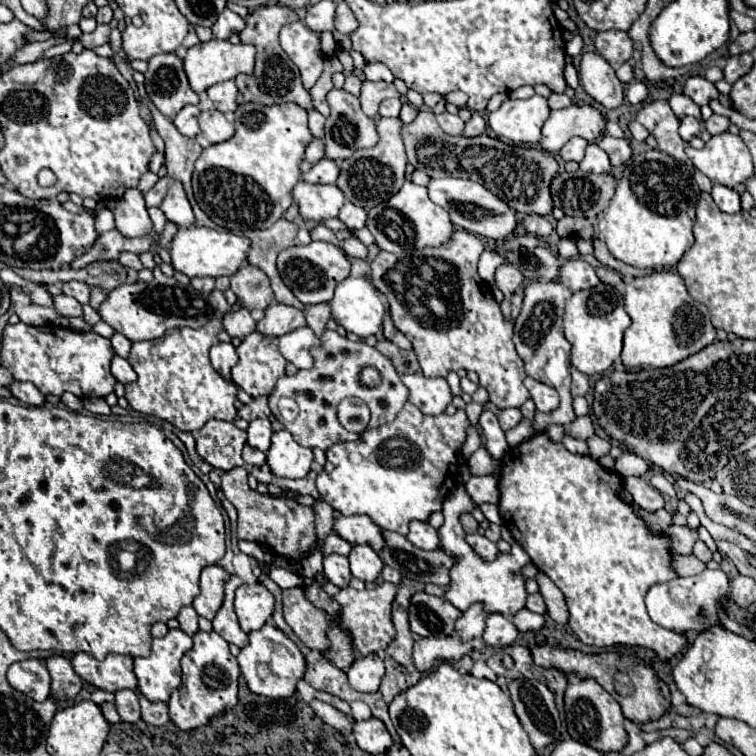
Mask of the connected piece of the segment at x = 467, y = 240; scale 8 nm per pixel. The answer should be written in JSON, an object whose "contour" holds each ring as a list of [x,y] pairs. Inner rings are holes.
{"contour":[[[456,228],[448,242],[434,248],[420,248],[404,254],[380,252],[370,262],[372,282],[388,300],[388,308],[392,320],[396,322],[396,328],[412,342],[424,376],[446,378],[448,372],[474,370],[480,376],[480,386],[488,390],[490,402],[494,402],[500,410],[520,408],[530,398],[530,392],[522,384],[526,378],[524,362],[520,362],[520,356],[514,350],[514,342],[512,342],[514,324],[504,322],[500,306],[490,294],[488,282],[484,282],[476,272],[482,250],[484,244],[478,236],[474,236],[468,230]]]}

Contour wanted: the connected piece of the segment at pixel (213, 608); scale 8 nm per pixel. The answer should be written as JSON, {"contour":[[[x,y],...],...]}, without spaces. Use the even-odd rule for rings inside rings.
{"contour":[[[208,566],[208,568],[202,570],[202,574],[200,574],[200,594],[192,602],[198,616],[204,616],[208,620],[214,618],[214,614],[222,606],[224,582],[228,578],[230,578],[228,572],[220,566]]]}

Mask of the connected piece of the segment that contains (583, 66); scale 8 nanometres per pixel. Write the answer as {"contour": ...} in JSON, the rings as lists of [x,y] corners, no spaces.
{"contour":[[[586,52],[580,60],[580,80],[582,80],[582,86],[584,90],[592,96],[592,100],[596,100],[600,106],[604,108],[618,108],[624,100],[624,86],[622,82],[616,78],[614,74],[614,68],[604,60],[600,58],[600,54],[596,52]]]}

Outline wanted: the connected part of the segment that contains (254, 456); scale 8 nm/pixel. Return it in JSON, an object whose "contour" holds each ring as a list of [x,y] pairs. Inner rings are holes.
{"contour":[[[248,444],[242,450],[242,458],[250,466],[262,466],[266,462],[266,454],[260,452],[260,450],[256,450],[256,448],[252,448],[252,446],[248,446]]]}

